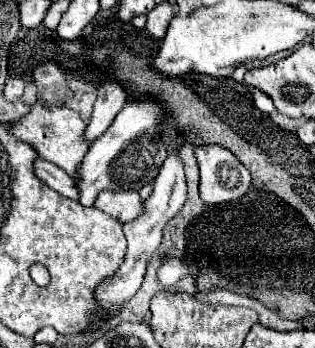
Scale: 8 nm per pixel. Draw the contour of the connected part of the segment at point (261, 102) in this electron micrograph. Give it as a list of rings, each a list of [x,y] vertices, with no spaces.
[[[247,87],[247,91],[251,93],[253,103],[255,103],[255,107],[257,107],[259,111],[263,111],[263,113],[273,113],[273,111],[275,111],[273,99],[271,99],[267,93],[263,93],[263,91],[255,89],[255,87]]]

